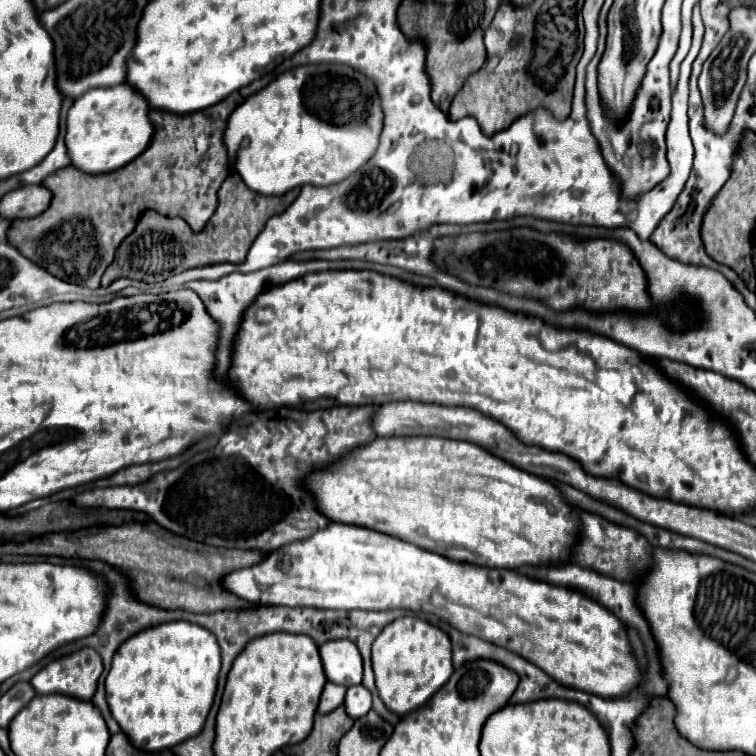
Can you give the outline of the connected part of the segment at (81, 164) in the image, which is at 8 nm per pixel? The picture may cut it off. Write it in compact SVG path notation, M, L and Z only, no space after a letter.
M128 82L112 88L88 90L74 102L68 112L66 144L72 164L88 174L104 174L130 164L148 148L154 134L148 112L148 100Z

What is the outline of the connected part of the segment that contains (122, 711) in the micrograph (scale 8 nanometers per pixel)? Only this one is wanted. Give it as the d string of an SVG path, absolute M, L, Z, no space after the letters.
M188 622L150 626L120 644L106 676L106 700L114 720L138 750L172 748L204 728L220 672L220 646L212 632Z

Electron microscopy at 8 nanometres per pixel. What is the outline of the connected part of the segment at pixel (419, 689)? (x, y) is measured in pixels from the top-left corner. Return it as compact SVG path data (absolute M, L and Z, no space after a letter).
M404 616L394 622L390 622L374 640L372 644L372 668L376 674L376 688L382 698L382 702L388 706L388 710L396 712L398 716L408 714L416 708L420 708L438 688L442 688L450 674L452 674L452 642L446 632L440 628L416 618L416 616Z

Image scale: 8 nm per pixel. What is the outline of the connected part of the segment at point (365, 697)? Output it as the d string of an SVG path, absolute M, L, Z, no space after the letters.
M360 684L360 686L350 686L346 692L346 712L352 718L360 718L364 716L370 708L372 708L372 696L370 692Z

